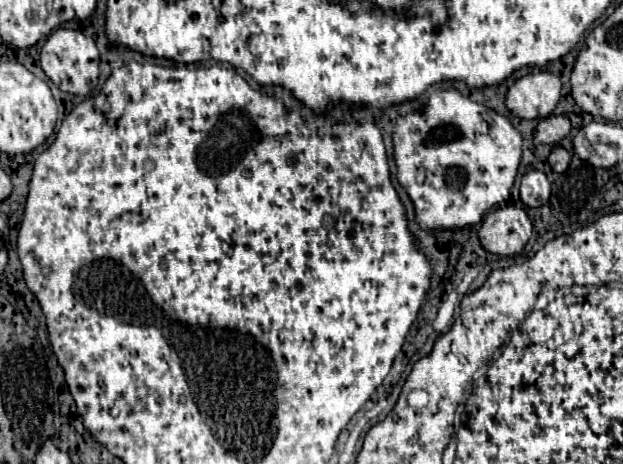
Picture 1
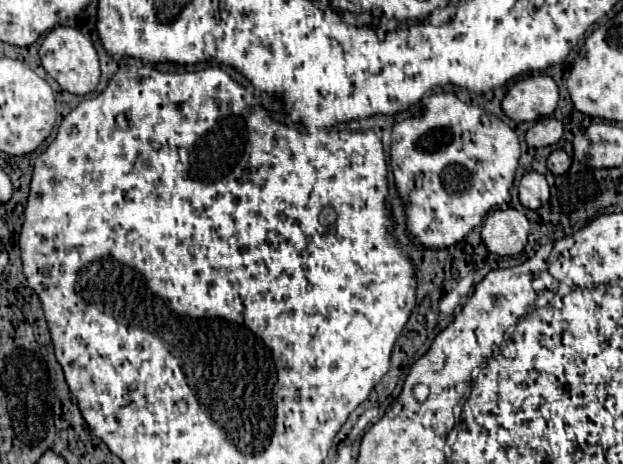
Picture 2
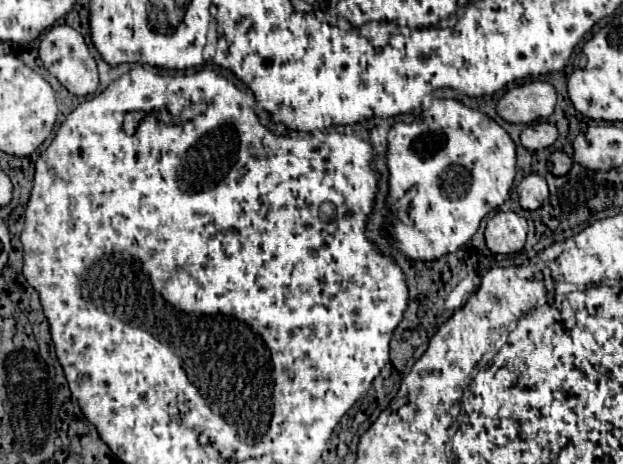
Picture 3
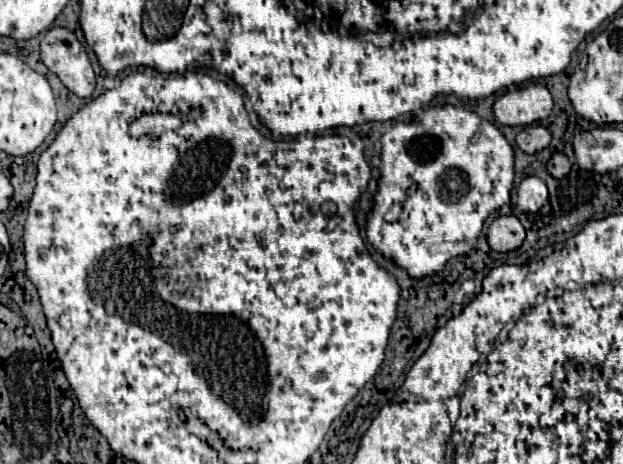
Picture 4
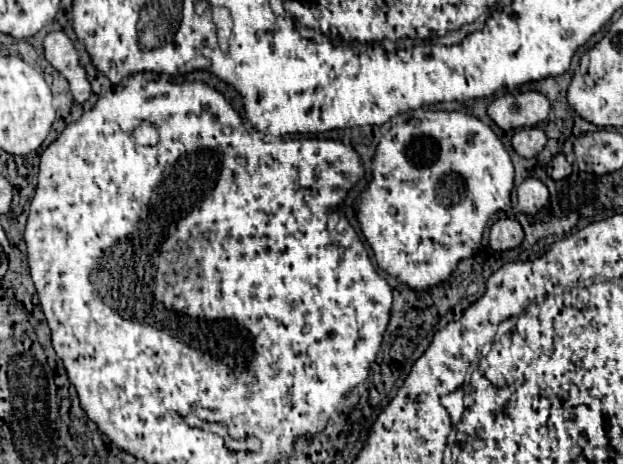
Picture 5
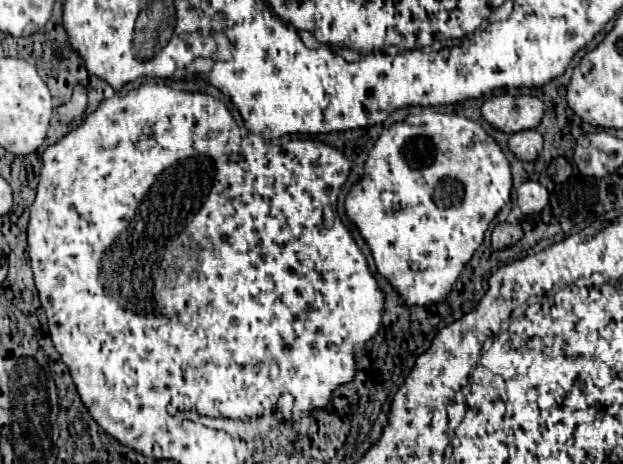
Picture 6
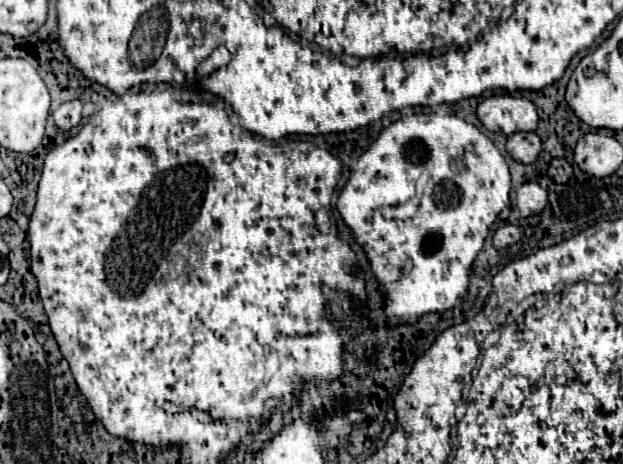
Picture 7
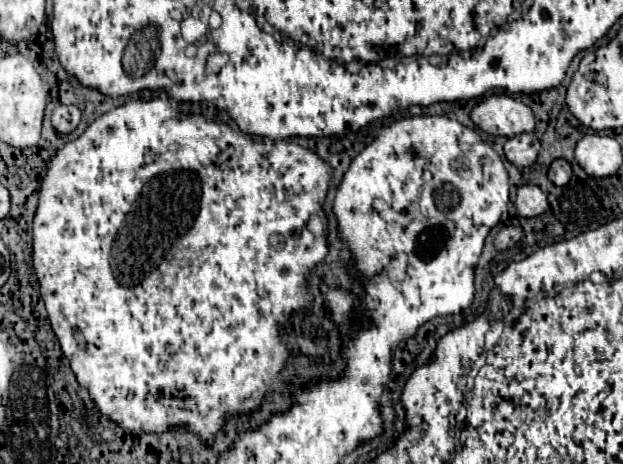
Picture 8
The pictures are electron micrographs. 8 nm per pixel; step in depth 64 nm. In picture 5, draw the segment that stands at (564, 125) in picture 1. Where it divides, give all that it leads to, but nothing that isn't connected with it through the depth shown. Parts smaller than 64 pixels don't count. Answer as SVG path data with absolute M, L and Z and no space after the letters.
M520 128L512 136L512 148L522 158L534 158L546 144L546 134L540 128Z

